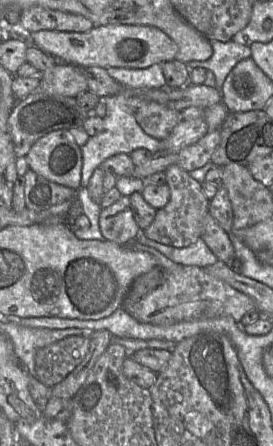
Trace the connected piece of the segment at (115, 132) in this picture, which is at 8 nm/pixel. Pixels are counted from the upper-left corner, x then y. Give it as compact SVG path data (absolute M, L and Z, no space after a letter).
M118 94L107 97L100 97L105 104L106 113L103 117L104 128L94 136L90 136L85 145L81 148L82 153L82 172L81 187L88 186L92 173L102 162L116 154L131 154L137 149L147 149L151 153L157 153L164 150L164 143L156 138L146 134L140 125L136 122L133 114L127 106L128 97L124 94Z

